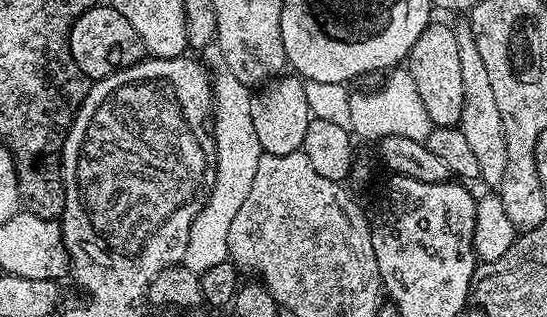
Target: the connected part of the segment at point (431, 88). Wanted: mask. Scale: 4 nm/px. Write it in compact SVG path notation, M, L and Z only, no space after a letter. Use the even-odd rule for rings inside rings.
M429 22L428 28L420 34L418 41L414 41L406 60L406 70L410 73L410 77L418 89L418 97L422 97L422 105L426 105L429 124L432 127L454 127L459 124L462 117L463 103L461 62L458 61L458 41L456 40L456 32L451 26L448 28L446 24L436 22Z

